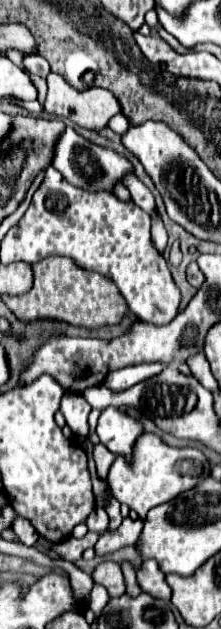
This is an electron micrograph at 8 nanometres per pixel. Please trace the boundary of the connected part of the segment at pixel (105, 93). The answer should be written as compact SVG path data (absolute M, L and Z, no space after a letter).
M53 72L47 76L46 82L49 90L45 112L51 116L69 118L81 128L99 130L107 126L111 116L121 112L117 98L111 96L109 90L89 88L85 92L77 92L62 76Z

